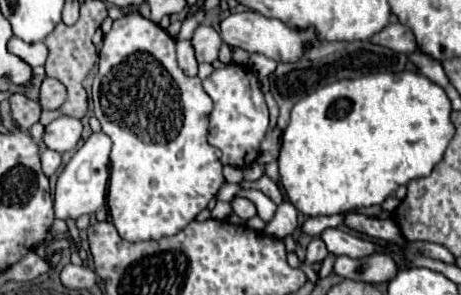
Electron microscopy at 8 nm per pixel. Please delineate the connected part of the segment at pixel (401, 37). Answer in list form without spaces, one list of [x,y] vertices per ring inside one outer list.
[[[388,24],[384,30],[376,32],[370,38],[370,42],[378,44],[378,46],[386,46],[386,48],[390,48],[394,52],[402,52],[402,54],[416,50],[414,34],[402,24]]]

